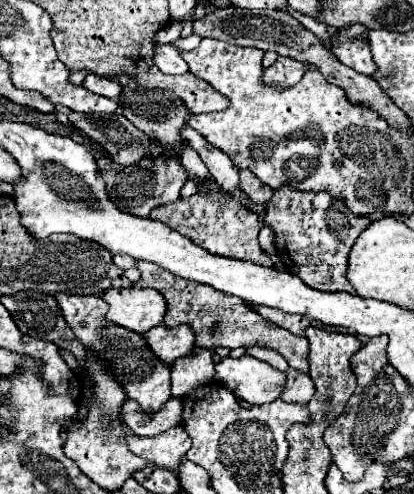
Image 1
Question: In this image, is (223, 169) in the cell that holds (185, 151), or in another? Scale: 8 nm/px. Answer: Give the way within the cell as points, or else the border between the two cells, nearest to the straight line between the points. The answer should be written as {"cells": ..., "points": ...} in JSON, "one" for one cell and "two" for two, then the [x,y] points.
{"cells":"two","points":[[183,142],[188,142],[189,146],[198,153],[204,165],[208,168],[211,178]]}

